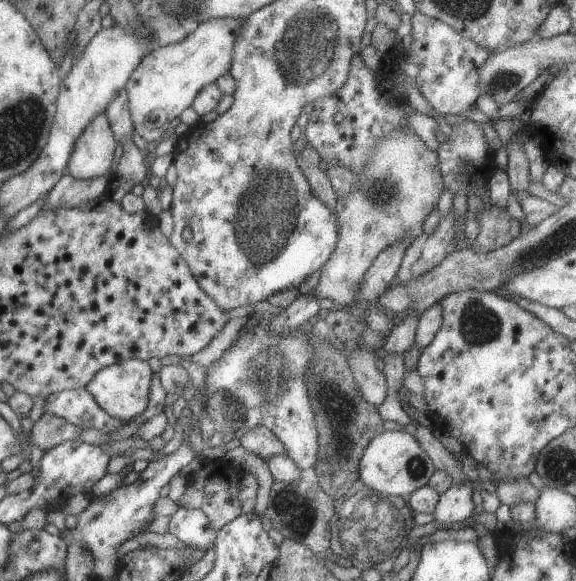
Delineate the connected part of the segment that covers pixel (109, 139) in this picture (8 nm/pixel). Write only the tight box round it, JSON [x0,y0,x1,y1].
[68,112,119,180]

